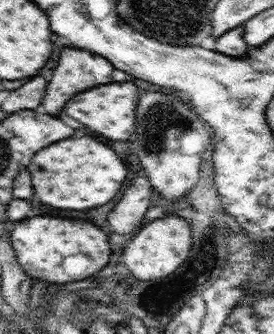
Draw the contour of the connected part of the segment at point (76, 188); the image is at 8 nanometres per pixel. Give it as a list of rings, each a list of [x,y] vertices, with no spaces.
[[[91,136],[65,138],[39,150],[29,164],[29,172],[33,174],[33,188],[39,200],[65,210],[87,210],[107,204],[127,178],[127,168],[115,150]]]

